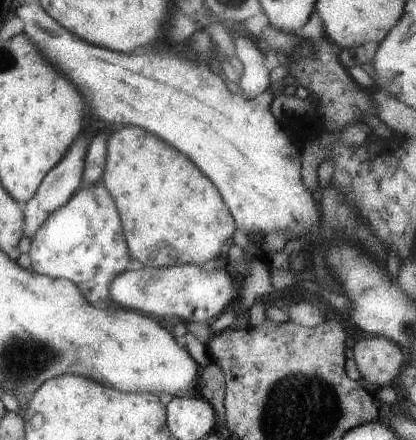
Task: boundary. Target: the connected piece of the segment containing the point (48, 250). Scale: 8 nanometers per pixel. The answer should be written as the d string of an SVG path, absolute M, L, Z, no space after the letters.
M101 180L92 186L80 188L62 207L47 217L42 227L38 229L38 233L32 238L29 254L32 261L30 270L35 274L72 281L89 304L109 299L110 282L127 269L131 256L114 200Z

